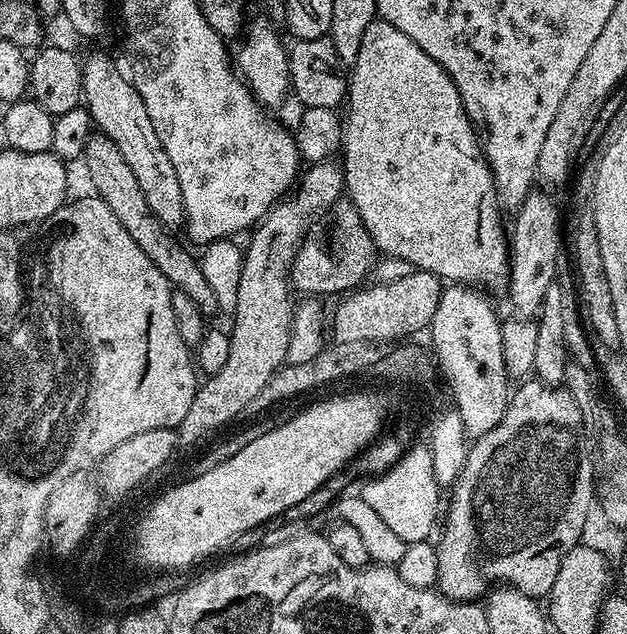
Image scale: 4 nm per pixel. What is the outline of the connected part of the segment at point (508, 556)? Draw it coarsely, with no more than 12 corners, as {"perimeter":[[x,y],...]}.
{"perimeter":[[538,378],[468,447],[435,584],[546,597],[597,500],[582,414]]}

